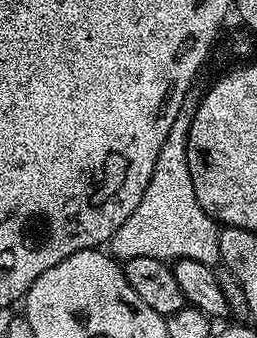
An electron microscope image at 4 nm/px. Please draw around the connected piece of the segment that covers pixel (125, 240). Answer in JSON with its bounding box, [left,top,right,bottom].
[108,89,220,265]

